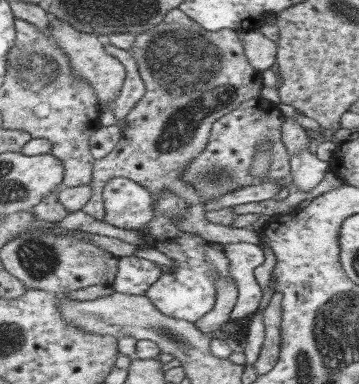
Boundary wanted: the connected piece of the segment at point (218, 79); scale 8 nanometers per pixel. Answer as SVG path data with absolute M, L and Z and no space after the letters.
M187 29L161 31L155 35L145 30L134 37L127 51L137 62L145 93L126 115L127 126L120 132L115 147L105 157L93 161L89 181L91 197L80 210L97 221L103 221L103 185L109 179L125 177L146 188L153 201L159 197L159 191L171 191L181 197L187 203L187 210L183 215L171 216L179 231L195 233L211 243L258 244L260 232L251 231L248 227L231 229L209 223L197 191L181 179L183 168L203 151L214 121L233 111L239 103L259 96L261 79L247 62L238 33L231 30L231 59L229 55L223 55L225 51L217 45L209 45L203 35L197 36Z

